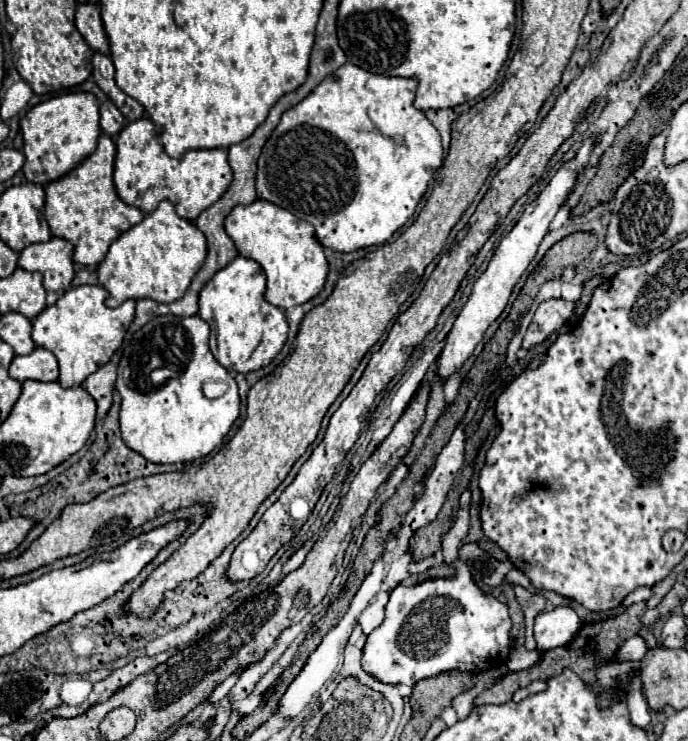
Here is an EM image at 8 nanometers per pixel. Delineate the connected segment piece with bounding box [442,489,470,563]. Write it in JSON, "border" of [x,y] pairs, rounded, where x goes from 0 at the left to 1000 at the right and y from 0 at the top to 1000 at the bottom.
{"border":[[[677,660],[669,671],[669,687],[666,687],[663,703],[660,703],[657,714],[642,727],[645,760],[660,760],[666,752],[666,738],[683,714],[683,690],[680,687],[683,687],[683,663]]]}

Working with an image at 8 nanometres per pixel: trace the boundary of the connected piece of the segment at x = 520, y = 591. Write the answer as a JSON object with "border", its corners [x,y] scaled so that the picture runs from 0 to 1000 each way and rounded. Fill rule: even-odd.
{"border":[[[747,789],[747,800],[750,808],[762,825],[762,838],[765,838],[765,876],[779,876],[779,865],[773,857],[773,846],[776,846],[776,835],[785,827],[785,822],[794,816],[791,803],[782,800],[770,800],[767,795],[762,795],[759,789]]]}

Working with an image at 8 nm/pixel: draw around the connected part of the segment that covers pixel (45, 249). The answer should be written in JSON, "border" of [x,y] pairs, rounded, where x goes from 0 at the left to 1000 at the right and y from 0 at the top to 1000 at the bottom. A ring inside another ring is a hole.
{"border":[[[76,320],[73,325],[67,328],[49,328],[44,333],[38,333],[32,341],[29,341],[29,350],[26,350],[26,360],[38,363],[38,366],[58,366],[64,371],[64,390],[67,393],[76,393],[76,395],[93,395],[102,390],[105,385],[105,377],[110,371],[110,363],[108,363],[108,331],[96,323],[87,323],[87,320]]]}

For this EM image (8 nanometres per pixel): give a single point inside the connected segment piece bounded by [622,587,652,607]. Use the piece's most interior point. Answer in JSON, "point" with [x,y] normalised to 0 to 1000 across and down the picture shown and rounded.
{"point":[935,800]}

